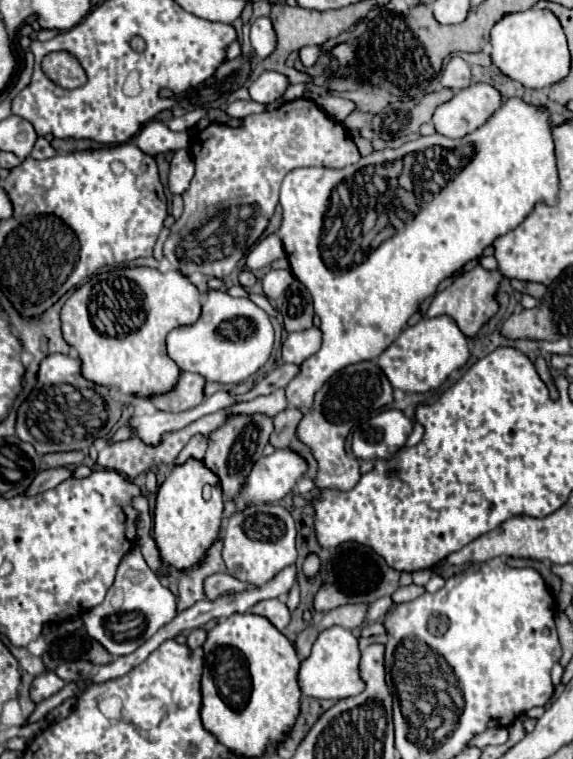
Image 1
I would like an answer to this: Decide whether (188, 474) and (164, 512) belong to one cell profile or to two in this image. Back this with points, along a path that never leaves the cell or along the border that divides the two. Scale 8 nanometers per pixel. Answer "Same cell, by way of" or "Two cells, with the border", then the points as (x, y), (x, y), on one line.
Same cell, by way of (182, 496)

